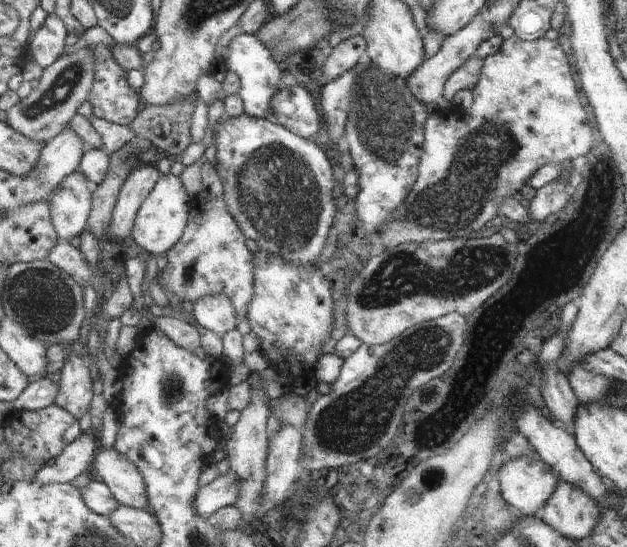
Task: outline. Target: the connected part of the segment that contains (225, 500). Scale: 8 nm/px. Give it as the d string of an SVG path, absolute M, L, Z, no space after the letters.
M229 470L227 475L217 477L210 484L199 487L192 505L199 516L208 520L220 508L233 505L237 495L236 474Z

